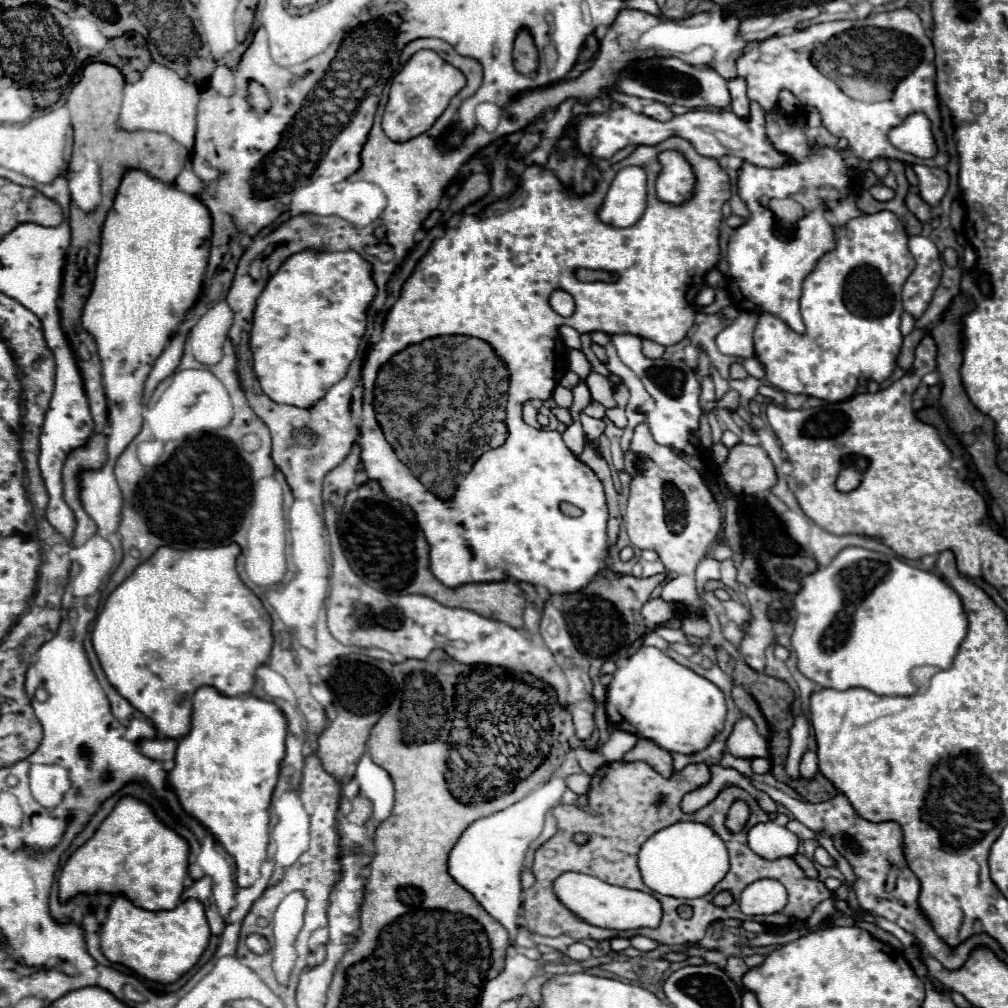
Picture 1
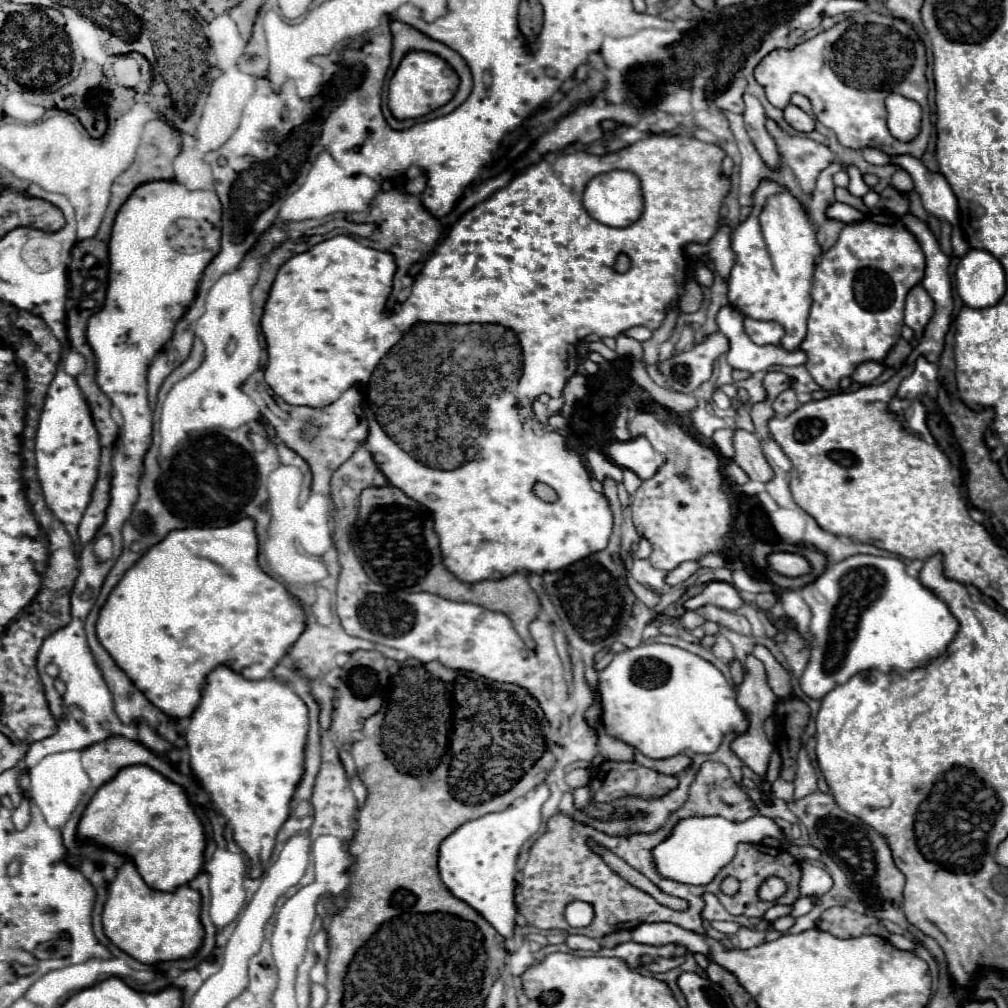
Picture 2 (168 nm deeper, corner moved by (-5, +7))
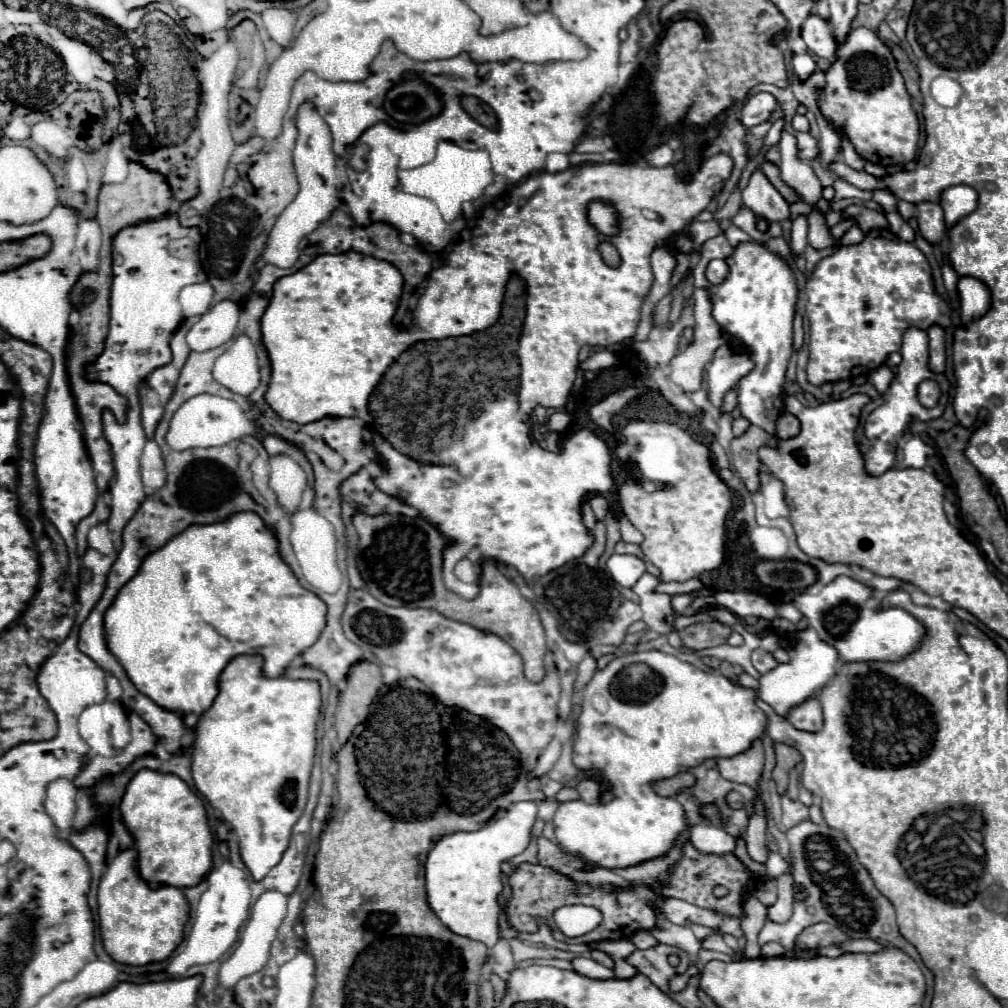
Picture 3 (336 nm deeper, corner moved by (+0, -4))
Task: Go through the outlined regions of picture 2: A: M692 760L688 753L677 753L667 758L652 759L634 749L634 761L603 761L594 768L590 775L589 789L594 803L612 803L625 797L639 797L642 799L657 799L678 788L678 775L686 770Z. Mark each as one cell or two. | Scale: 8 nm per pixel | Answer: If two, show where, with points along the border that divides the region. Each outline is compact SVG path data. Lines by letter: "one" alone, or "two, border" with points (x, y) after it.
A: two, border (634, 761), (662, 773), (677, 775)

